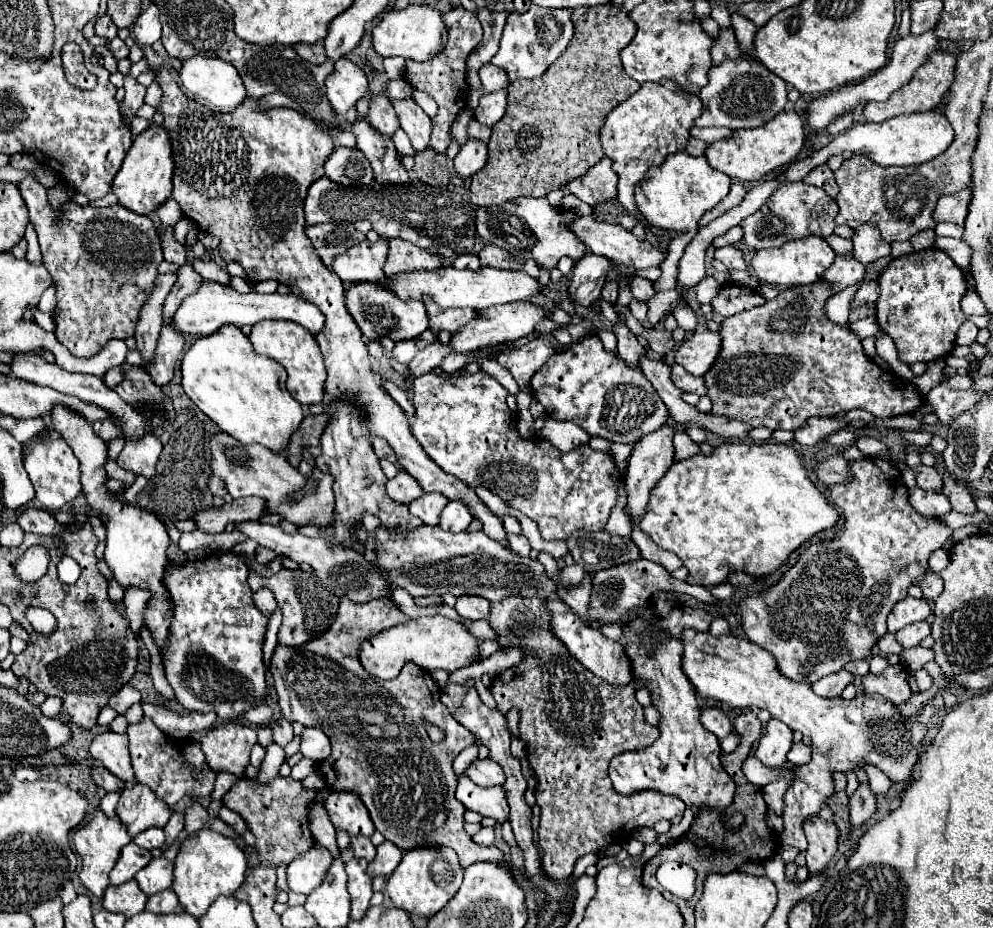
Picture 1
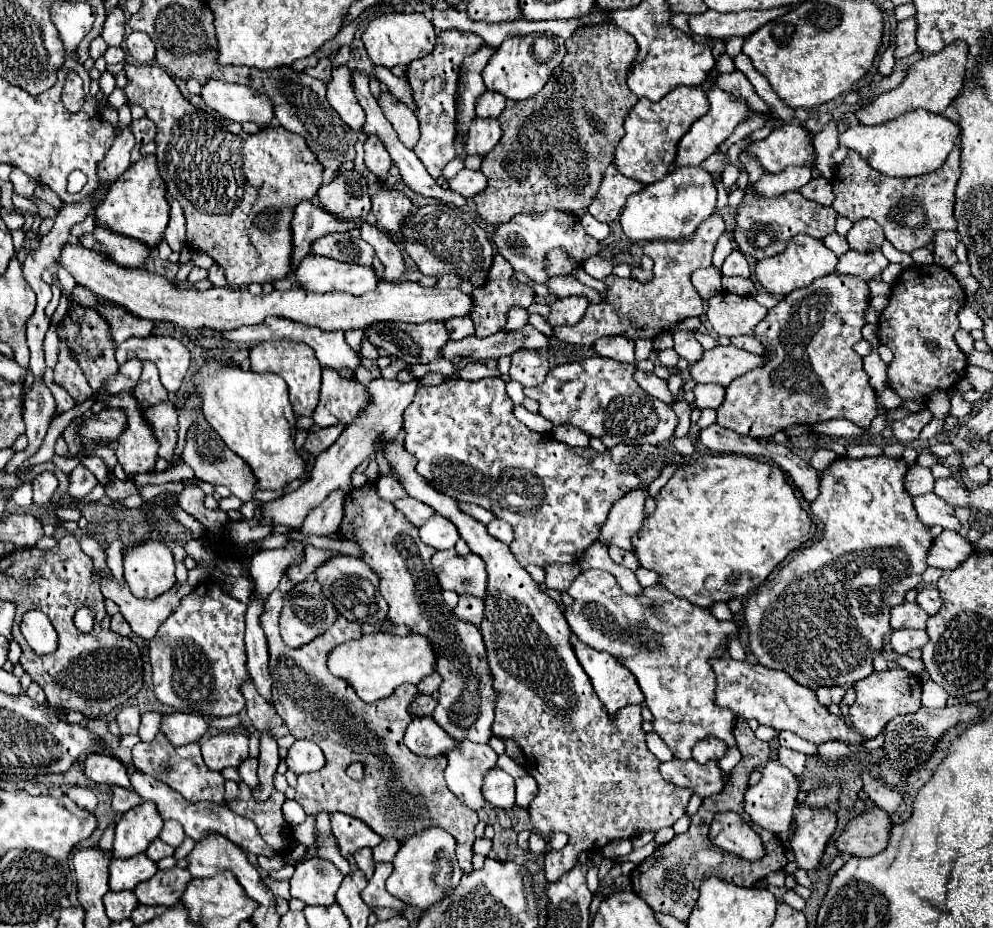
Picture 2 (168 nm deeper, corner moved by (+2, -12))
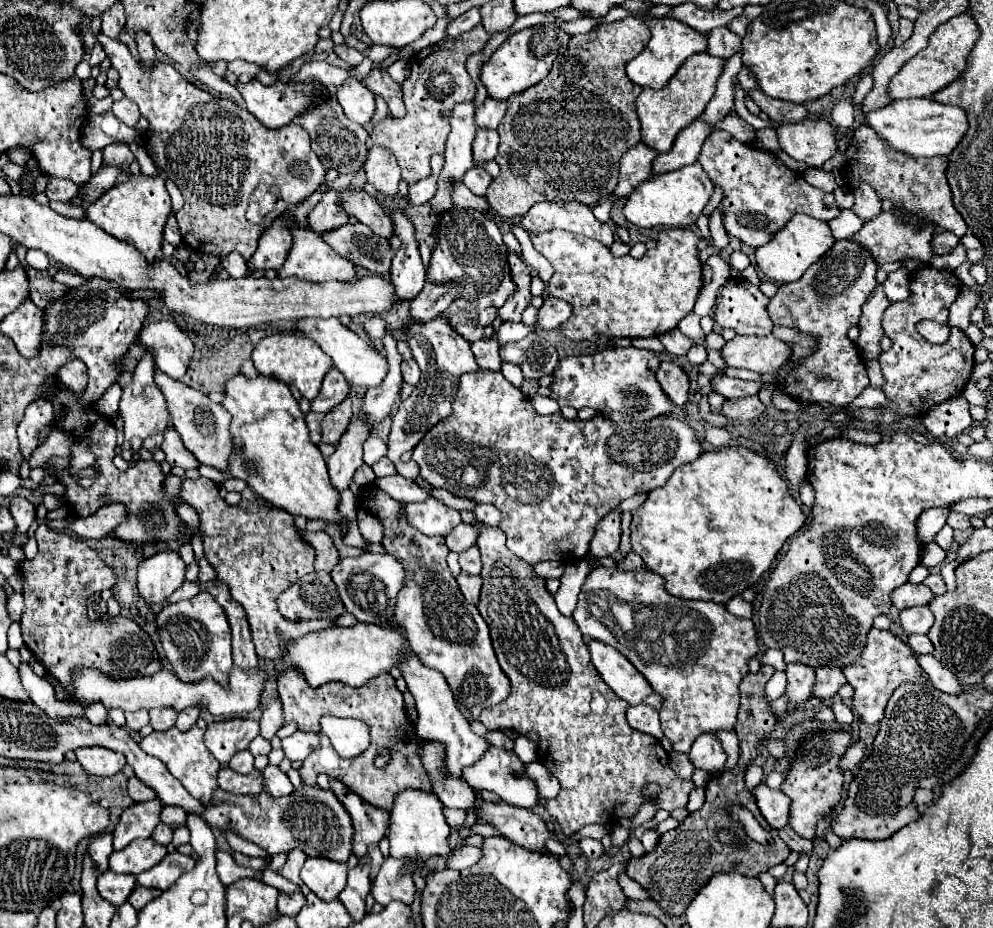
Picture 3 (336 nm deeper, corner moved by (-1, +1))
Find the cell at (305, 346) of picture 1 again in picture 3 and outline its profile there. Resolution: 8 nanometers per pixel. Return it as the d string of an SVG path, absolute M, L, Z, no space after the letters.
M273 334L263 338L253 350L253 364L261 376L273 376L285 384L295 384L303 398L313 400L319 394L323 376L333 368L333 360L307 336Z

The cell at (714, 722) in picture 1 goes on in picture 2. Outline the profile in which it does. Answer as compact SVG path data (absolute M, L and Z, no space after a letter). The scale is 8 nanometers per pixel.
M704 737L700 739L694 749L692 749L692 759L696 759L698 763L706 763L710 759L718 761L726 751L726 743L722 739L716 737Z

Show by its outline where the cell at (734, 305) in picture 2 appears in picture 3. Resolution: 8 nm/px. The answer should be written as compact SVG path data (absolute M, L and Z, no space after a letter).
M729 278L715 308L715 322L741 336L769 336L773 322L767 314L769 298L759 286L743 278Z

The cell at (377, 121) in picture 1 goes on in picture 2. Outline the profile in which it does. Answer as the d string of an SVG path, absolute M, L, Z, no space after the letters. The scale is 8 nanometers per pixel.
M370 135L364 143L364 151L366 151L364 163L366 163L368 171L374 173L384 183L388 179L388 169L392 165L390 153L384 149L384 143L376 135Z

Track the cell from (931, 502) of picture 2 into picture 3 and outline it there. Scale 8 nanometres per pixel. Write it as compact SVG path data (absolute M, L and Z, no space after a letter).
M951 512L949 514L949 518L947 518L947 524L951 526L951 528L959 528L959 530L969 530L969 528L973 528L971 526L971 522L969 522L969 518L965 516L965 514L957 514L957 512Z

